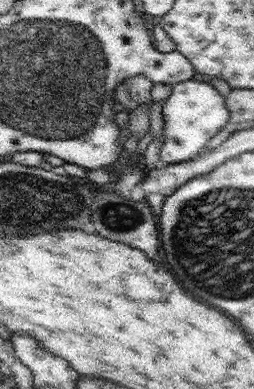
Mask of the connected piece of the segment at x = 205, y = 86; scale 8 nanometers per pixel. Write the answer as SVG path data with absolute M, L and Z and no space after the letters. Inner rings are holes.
M189 79L176 84L173 93L165 100L166 130L165 143L161 149L161 163L175 164L193 159L197 155L207 150L208 144L213 140L230 122L232 112L226 96L213 84L199 82L199 80Z

